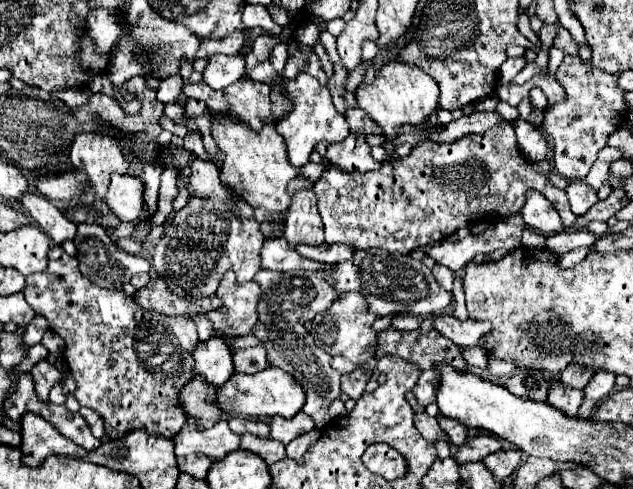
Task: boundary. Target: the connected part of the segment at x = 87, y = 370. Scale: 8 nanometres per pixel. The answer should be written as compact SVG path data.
M52 248L48 252L48 266L44 272L26 278L24 298L36 314L42 314L50 322L50 330L64 338L66 346L62 358L72 372L72 378L76 380L74 396L80 406L88 406L100 412L106 434L112 440L122 438L136 428L146 428L148 432L156 432L166 438L174 438L174 434L180 432L188 416L184 414L178 398L182 386L186 386L194 376L192 350L198 344L196 326L188 316L168 318L166 314L148 312L136 306L134 298L122 290L104 290L94 286L78 270L78 260L68 256L62 248Z

